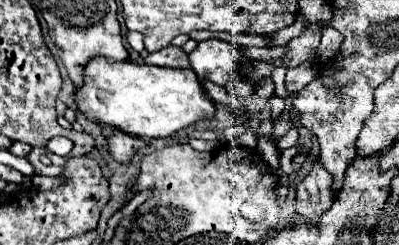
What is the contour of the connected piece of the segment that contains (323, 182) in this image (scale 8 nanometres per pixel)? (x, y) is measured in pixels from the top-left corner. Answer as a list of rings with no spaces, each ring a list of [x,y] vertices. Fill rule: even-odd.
[[[316,162],[306,178],[296,186],[296,214],[310,224],[318,224],[320,216],[330,208],[330,172]]]

